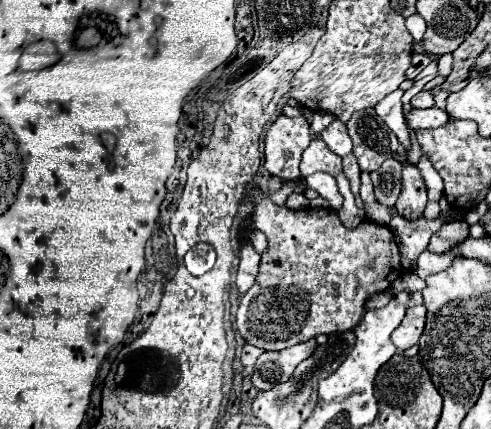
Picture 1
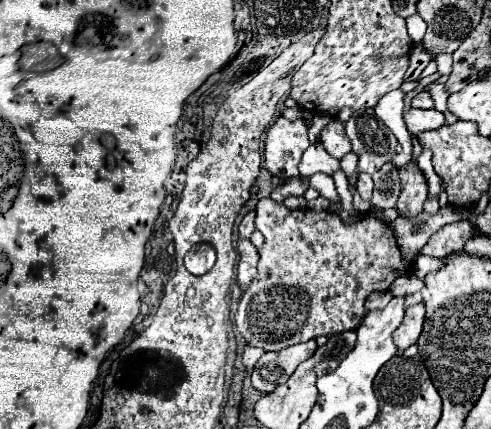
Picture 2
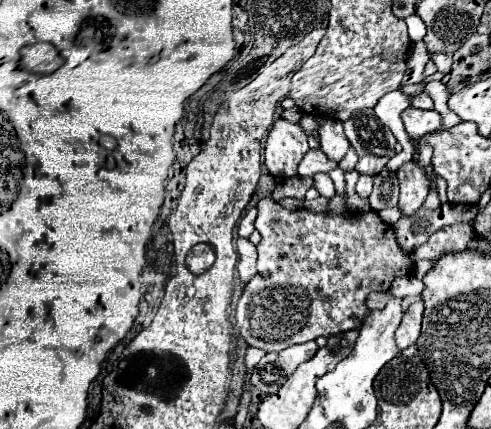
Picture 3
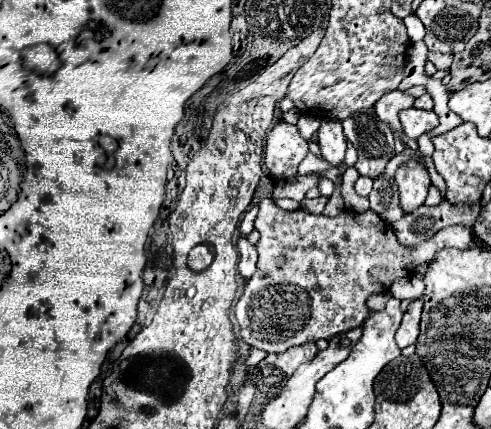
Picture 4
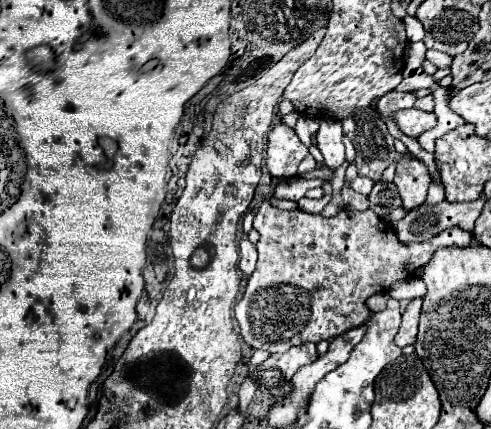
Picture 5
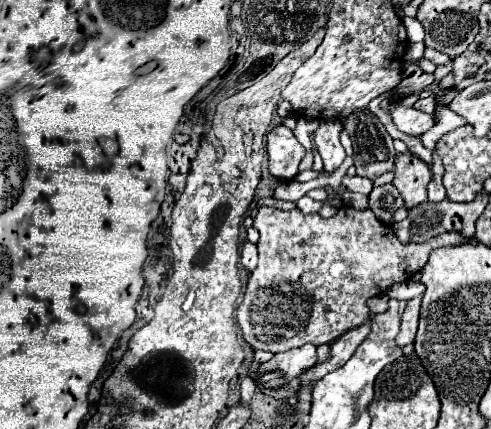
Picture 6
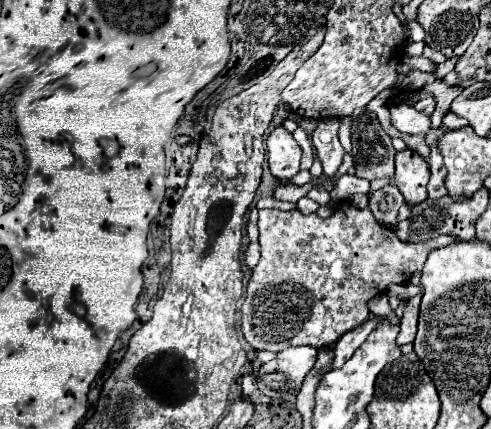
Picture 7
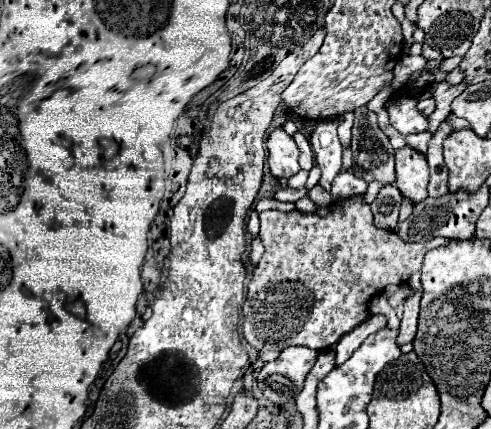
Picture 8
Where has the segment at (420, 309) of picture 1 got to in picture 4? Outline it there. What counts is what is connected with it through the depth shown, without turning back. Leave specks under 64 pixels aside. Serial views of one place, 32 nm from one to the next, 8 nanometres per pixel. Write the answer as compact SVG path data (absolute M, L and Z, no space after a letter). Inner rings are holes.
M412 300L404 312L402 324L396 332L396 344L400 348L406 348L410 344L416 344L418 338L418 324L420 324L420 312L422 312L422 300Z

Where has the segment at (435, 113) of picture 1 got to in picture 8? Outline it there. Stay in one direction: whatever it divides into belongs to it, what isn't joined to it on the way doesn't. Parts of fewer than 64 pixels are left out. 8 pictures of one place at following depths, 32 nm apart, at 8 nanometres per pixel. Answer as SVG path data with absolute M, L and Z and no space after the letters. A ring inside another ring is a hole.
M399 89L394 92L395 97L389 98L385 108L390 116L390 126L396 128L400 134L418 134L428 128L428 120L420 116L416 110L418 96L422 89ZM397 95L397 96L396 96ZM403 95L403 96L401 96Z

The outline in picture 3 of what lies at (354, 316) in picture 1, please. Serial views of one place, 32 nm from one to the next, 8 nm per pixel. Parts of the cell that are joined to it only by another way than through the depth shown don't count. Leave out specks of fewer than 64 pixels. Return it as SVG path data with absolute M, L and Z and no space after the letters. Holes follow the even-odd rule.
M262 198L262 200L258 202L256 230L262 234L262 240L260 240L260 244L258 244L258 272L256 272L256 276L246 284L242 296L240 296L238 304L236 304L236 314L234 314L234 316L236 316L236 326L238 326L238 330L240 330L240 336L246 340L246 344L248 344L248 346L256 346L256 348L260 348L260 350L264 350L264 352L282 352L282 350L286 350L288 346L294 346L294 344L304 344L304 342L316 340L316 338L320 338L320 336L328 338L328 336L334 336L334 334L340 334L340 332L348 332L348 330L358 328L358 326L362 324L364 316L368 316L366 296L368 296L370 292L380 292L380 290L386 292L386 290L390 290L390 284L394 282L394 278L410 274L410 272L414 270L414 266L416 266L418 260L436 260L436 258L438 258L442 252L446 252L446 250L466 250L466 248L468 248L468 242L474 238L474 230L472 230L470 224L452 224L452 226L448 226L448 228L438 230L432 238L428 238L426 244L422 244L422 246L416 248L414 252L404 252L404 250L398 246L398 242L396 242L396 236L394 236L394 232L392 232L392 226L386 224L386 222L382 222L380 216L378 216L376 212L372 212L372 210L370 210L370 212L360 212L360 214L340 214L340 216L330 216L330 214L324 214L324 212L322 212L322 214L314 214L314 212L302 210L302 208L290 212L290 210L282 208L278 202L274 202L272 198Z

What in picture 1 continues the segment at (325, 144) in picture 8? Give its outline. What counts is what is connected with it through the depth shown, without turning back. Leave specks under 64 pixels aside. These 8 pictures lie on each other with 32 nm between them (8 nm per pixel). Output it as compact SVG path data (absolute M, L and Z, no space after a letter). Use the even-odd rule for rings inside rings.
M334 120L326 130L322 130L320 138L338 156L346 156L346 154L352 152L352 140L350 140L350 136L346 132L346 124L340 122L340 120Z

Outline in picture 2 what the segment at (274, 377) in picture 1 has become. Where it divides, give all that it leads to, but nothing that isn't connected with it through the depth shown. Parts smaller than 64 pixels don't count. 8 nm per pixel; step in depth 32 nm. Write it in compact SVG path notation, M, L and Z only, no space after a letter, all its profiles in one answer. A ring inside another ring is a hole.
M316 340L288 346L280 352L266 352L252 372L252 386L260 392L274 392L276 386L284 384L298 368L300 362L308 360L316 352Z

